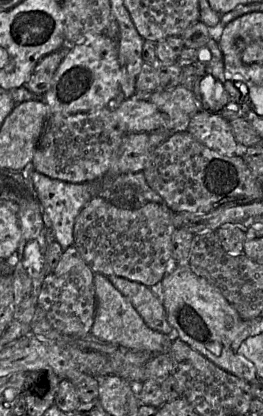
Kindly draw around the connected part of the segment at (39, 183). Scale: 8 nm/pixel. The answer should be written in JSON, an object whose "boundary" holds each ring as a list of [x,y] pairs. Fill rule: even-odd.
{"boundary":[[[34,169],[31,171],[31,180],[37,193],[38,201],[45,216],[45,226],[51,226],[55,233],[55,240],[66,249],[74,244],[74,223],[82,208],[96,195],[101,195],[107,200],[115,200],[117,192],[123,187],[134,187],[142,195],[141,199],[147,202],[163,203],[162,197],[155,192],[145,180],[143,172],[106,174],[92,182],[71,183],[50,178]]]}

